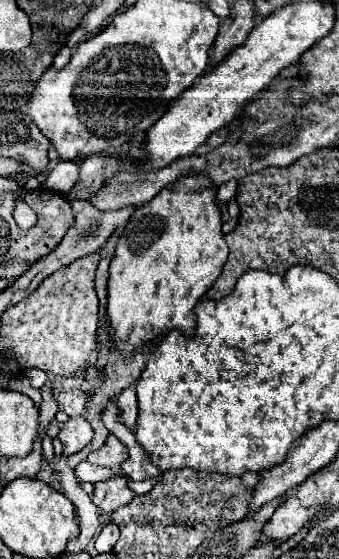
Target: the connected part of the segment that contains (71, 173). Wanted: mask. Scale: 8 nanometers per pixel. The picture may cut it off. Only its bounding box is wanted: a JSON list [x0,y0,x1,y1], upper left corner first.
[45,160,79,193]

